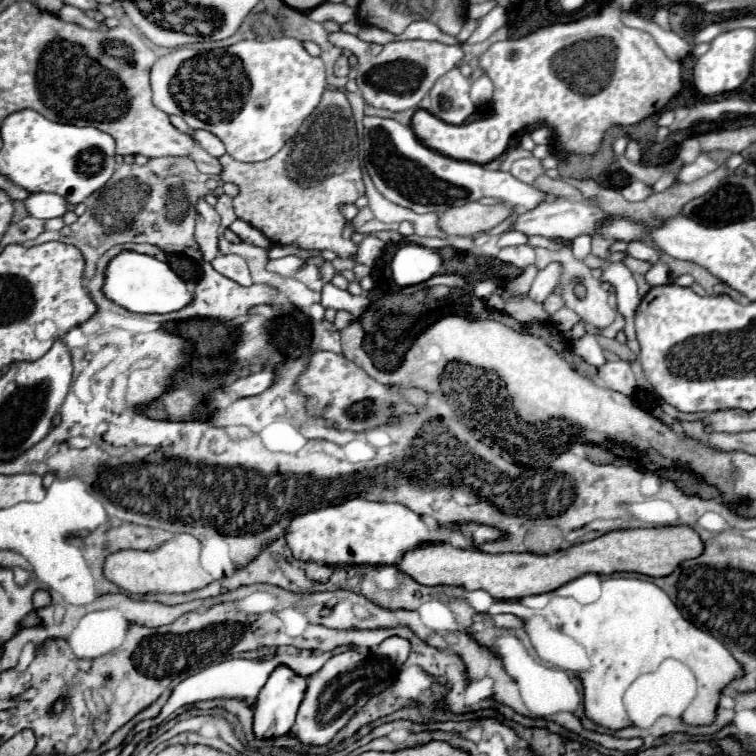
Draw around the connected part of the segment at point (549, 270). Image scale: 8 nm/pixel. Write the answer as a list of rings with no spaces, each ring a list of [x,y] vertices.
[[[551,263],[545,269],[541,269],[539,275],[535,277],[533,285],[531,285],[529,299],[543,303],[557,289],[557,285],[561,281],[561,271],[563,271],[561,263]]]

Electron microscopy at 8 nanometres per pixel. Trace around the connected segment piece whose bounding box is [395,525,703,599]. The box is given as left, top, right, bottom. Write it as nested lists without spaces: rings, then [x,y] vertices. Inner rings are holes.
[[[685,525],[677,527],[653,527],[653,529],[627,529],[611,531],[599,539],[573,545],[565,551],[549,555],[535,553],[501,553],[491,555],[479,549],[461,549],[451,543],[421,543],[413,551],[405,553],[405,559],[395,567],[413,577],[421,585],[455,585],[467,591],[483,589],[495,599],[521,599],[537,593],[549,593],[561,585],[585,575],[599,573],[609,575],[617,571],[635,571],[649,577],[667,577],[673,569],[685,561],[703,553],[699,535]]]

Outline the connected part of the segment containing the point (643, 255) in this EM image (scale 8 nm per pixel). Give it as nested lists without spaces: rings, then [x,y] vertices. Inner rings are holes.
[[[631,241],[627,253],[631,257],[635,257],[635,259],[643,259],[643,261],[649,261],[649,263],[657,263],[659,261],[657,249],[653,249],[649,243],[643,243],[643,241]]]

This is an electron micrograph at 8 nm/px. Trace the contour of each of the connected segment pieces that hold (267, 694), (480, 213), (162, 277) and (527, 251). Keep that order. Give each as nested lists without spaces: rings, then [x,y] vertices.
[[[279,665],[265,687],[259,693],[259,699],[255,703],[255,721],[253,721],[253,731],[257,737],[267,739],[267,737],[279,737],[291,731],[297,715],[297,707],[301,705],[301,699],[305,697],[305,687],[307,687],[307,677],[301,677],[287,665]]]
[[[479,201],[475,203],[465,203],[461,207],[451,207],[439,217],[439,227],[447,235],[467,235],[473,237],[483,231],[491,231],[499,223],[503,223],[507,217],[511,217],[515,209],[507,207],[505,203],[495,203],[495,205],[481,205]]]
[[[121,251],[109,261],[101,291],[109,301],[131,313],[171,313],[183,309],[193,299],[187,285],[171,271],[167,263],[135,251]]]
[[[519,245],[519,247],[503,247],[497,255],[499,261],[515,265],[519,269],[529,267],[531,263],[535,263],[535,251],[529,245]]]

